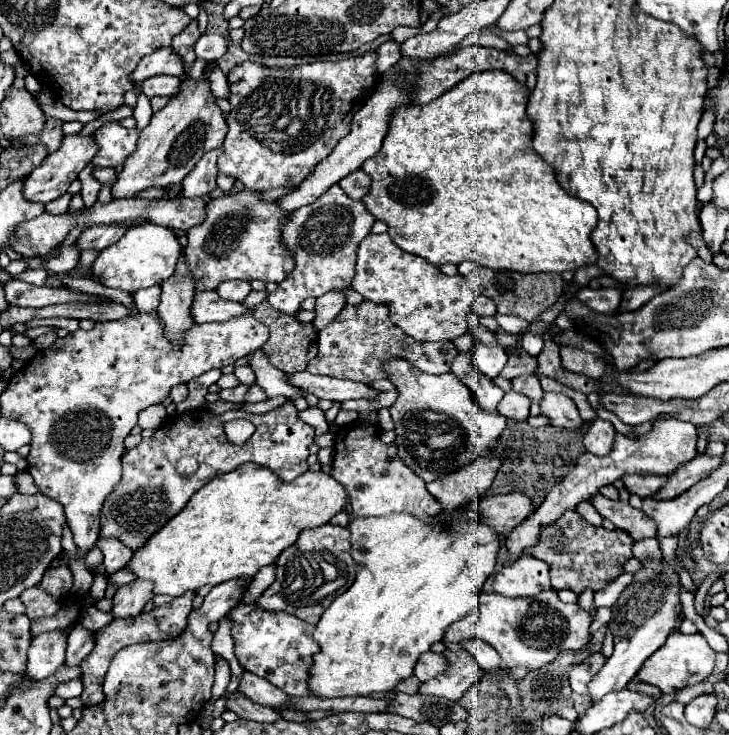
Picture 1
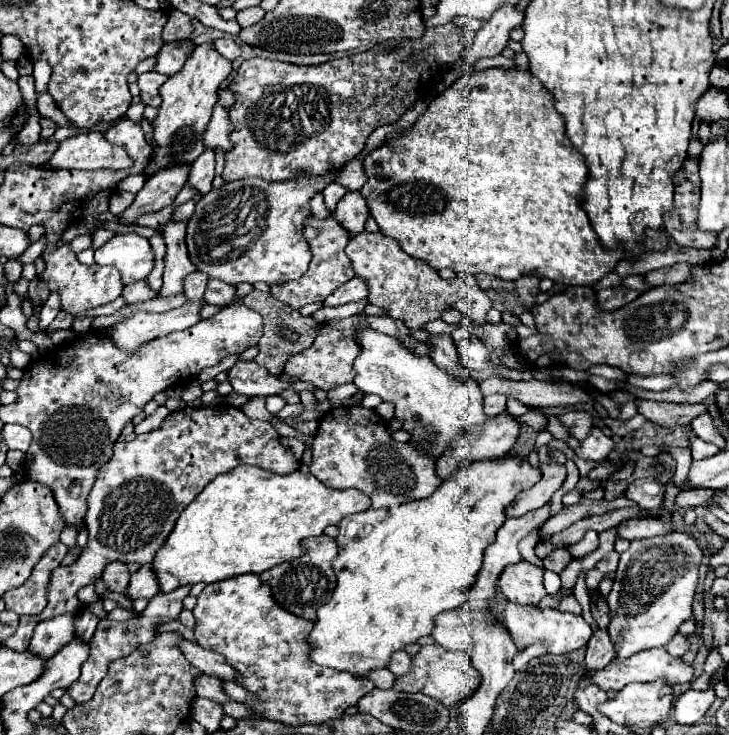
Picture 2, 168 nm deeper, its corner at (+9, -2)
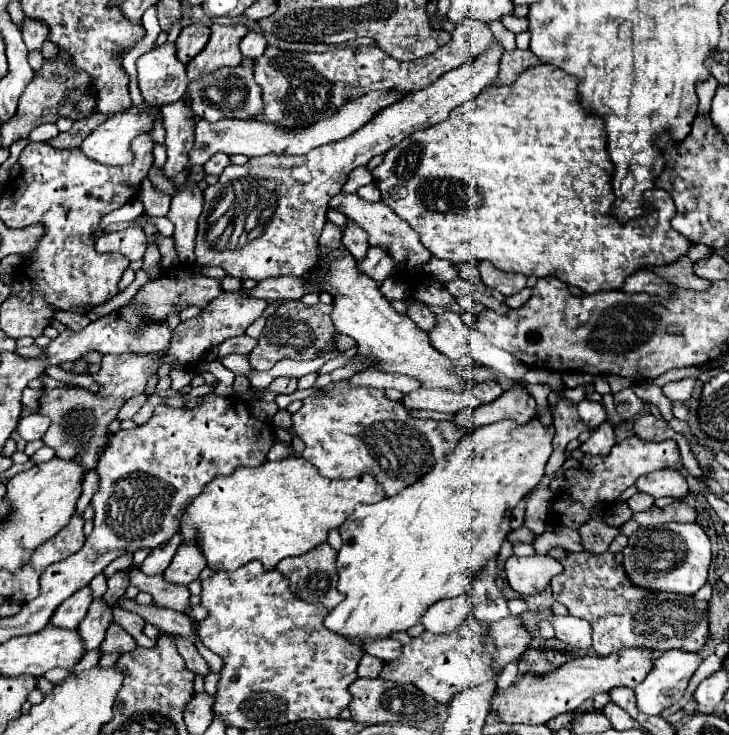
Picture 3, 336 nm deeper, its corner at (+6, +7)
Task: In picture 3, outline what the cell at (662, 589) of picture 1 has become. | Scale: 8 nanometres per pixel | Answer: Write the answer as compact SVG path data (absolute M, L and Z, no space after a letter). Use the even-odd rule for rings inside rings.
M663 524L661 528L639 528L635 534L629 536L629 544L623 550L623 566L627 578L641 588L649 588L655 592L675 592L683 596L693 596L705 582L707 570L711 564L711 546L709 538L699 524Z

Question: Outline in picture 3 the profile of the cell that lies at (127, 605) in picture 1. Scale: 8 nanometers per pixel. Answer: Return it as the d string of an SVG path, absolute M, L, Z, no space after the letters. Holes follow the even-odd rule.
M175 534L169 542L165 542L165 546L157 546L157 550L151 550L149 556L145 558L145 562L141 564L141 570L147 574L147 576L157 576L157 574L163 574L165 568L171 564L177 548L179 548L179 542L181 542L181 536Z

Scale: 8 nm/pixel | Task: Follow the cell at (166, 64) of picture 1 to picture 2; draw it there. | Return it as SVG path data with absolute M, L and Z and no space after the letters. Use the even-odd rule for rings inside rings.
M174 41L174 43L164 43L164 47L158 53L158 63L154 71L160 71L164 75L176 75L182 65L186 63L186 57L196 49L196 45L188 41Z

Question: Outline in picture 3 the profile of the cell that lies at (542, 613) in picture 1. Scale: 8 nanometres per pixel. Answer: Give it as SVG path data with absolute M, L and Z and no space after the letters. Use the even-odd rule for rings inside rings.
M571 614L553 616L553 628L555 628L555 638L559 638L561 642L581 650L591 648L591 626L587 620L573 618Z

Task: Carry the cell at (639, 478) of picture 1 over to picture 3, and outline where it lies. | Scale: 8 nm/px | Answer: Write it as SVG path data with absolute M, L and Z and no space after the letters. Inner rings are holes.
M657 470L653 474L645 474L637 480L637 490L651 494L653 498L683 498L687 496L687 482L677 470Z

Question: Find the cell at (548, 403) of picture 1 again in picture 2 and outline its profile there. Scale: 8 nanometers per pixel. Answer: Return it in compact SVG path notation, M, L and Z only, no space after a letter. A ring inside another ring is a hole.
M572 411L572 413L566 413L566 415L560 415L560 421L564 423L564 427L578 439L586 439L594 427L594 419L590 413L584 413L584 411Z

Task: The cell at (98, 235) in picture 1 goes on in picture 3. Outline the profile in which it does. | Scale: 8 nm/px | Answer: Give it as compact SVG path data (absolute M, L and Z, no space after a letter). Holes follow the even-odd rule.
M183 100L161 106L163 126L167 130L165 148L167 162L161 168L165 178L175 178L189 166L189 150L193 148L193 130L195 130L195 114L185 106Z

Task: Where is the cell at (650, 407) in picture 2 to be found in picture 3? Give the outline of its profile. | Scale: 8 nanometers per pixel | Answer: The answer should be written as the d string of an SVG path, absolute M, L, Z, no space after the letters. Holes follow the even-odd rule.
M645 414L641 418L635 420L635 434L643 440L655 440L657 442L657 436L677 436L673 428L669 428L669 424L659 416L653 416L653 414Z

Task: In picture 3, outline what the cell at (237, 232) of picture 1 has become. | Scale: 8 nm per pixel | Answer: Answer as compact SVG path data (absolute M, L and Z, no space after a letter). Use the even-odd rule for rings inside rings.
M495 40L493 46L489 46L485 54L479 54L479 58L473 58L473 62L465 62L455 70L445 72L437 82L433 82L425 90L413 92L409 94L409 98L397 100L397 104L377 112L373 120L369 120L365 126L361 126L361 130L357 130L357 134L351 134L341 142L319 146L317 150L311 150L305 156L269 154L269 156L249 158L249 162L243 166L227 166L219 176L217 184L207 186L207 190L203 192L203 212L199 216L199 230L195 244L197 262L201 262L203 266L219 266L229 276L237 276L241 280L251 278L255 282L265 280L269 276L303 276L305 272L309 272L311 266L317 262L317 246L319 246L317 240L327 222L325 212L329 200L341 192L347 174L357 166L367 166L371 158L385 154L413 132L443 122L453 108L475 98L485 86L489 86L497 78L501 54L503 54L503 46Z

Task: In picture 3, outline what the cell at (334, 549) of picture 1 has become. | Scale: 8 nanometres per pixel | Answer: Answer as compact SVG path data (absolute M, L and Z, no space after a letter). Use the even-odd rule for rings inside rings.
M323 542L321 546L315 546L309 550L309 554L303 554L301 558L285 558L285 562L277 564L277 570L289 580L289 590L301 598L303 602L311 604L323 604L325 608L333 608L341 602L341 594L337 592L337 568L335 568L335 556L337 552Z

